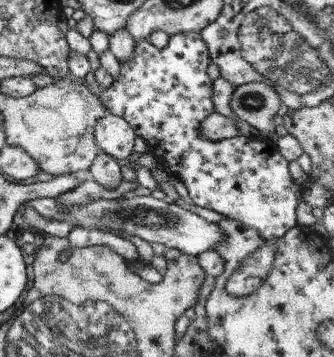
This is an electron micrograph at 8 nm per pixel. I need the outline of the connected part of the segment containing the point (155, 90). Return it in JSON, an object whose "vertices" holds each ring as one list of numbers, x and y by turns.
{"vertices":[[198,33,171,35,163,49,156,49,148,40,141,40,140,43,134,43,132,55,119,64,119,76,113,78,111,85,101,91,98,99,109,114,123,119,133,129,135,136,145,140,148,153,156,159,157,166,161,171,165,171,167,176,175,177,183,183,189,199,195,206,239,221,259,233,263,241,261,247,253,255,243,259,233,271,231,279,227,279,227,295,243,297,251,295,267,277,275,259,275,241,296,225,295,209,299,205,299,191,302,188,291,179,287,169,288,163,279,154,273,137,237,135,211,141,199,133,199,123,215,112,213,102,210,101,212,82,205,73,209,64,206,44,203,44]]}

